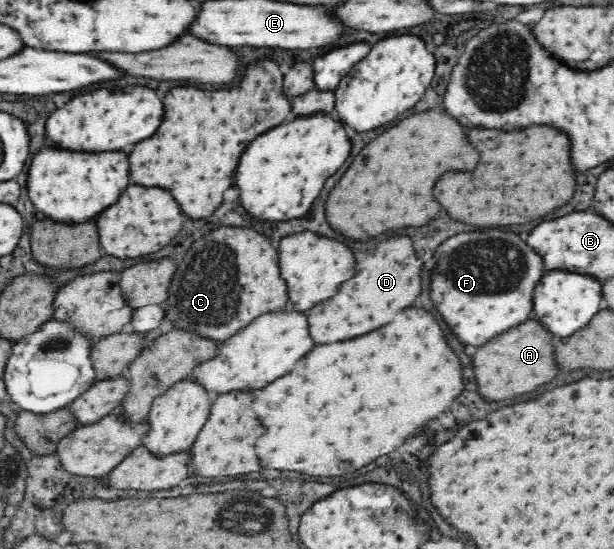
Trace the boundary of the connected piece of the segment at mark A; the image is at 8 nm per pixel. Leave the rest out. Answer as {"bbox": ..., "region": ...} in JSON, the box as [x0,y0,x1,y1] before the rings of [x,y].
{"bbox":[473,320,557,400],"region":[[[527,320],[503,334],[493,338],[477,350],[473,356],[475,378],[479,392],[491,400],[507,400],[525,392],[533,392],[537,386],[551,382],[557,376],[553,338],[535,320]]]}

